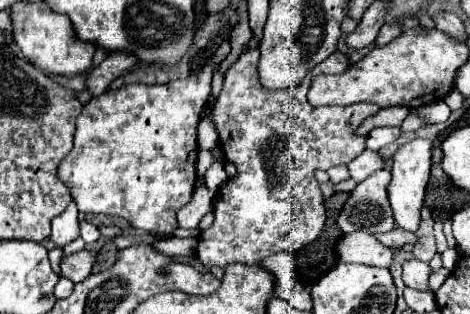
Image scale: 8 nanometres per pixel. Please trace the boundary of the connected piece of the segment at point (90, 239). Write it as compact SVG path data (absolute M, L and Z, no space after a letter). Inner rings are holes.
M87 221L81 223L81 237L85 239L85 243L95 243L99 239L99 229Z

